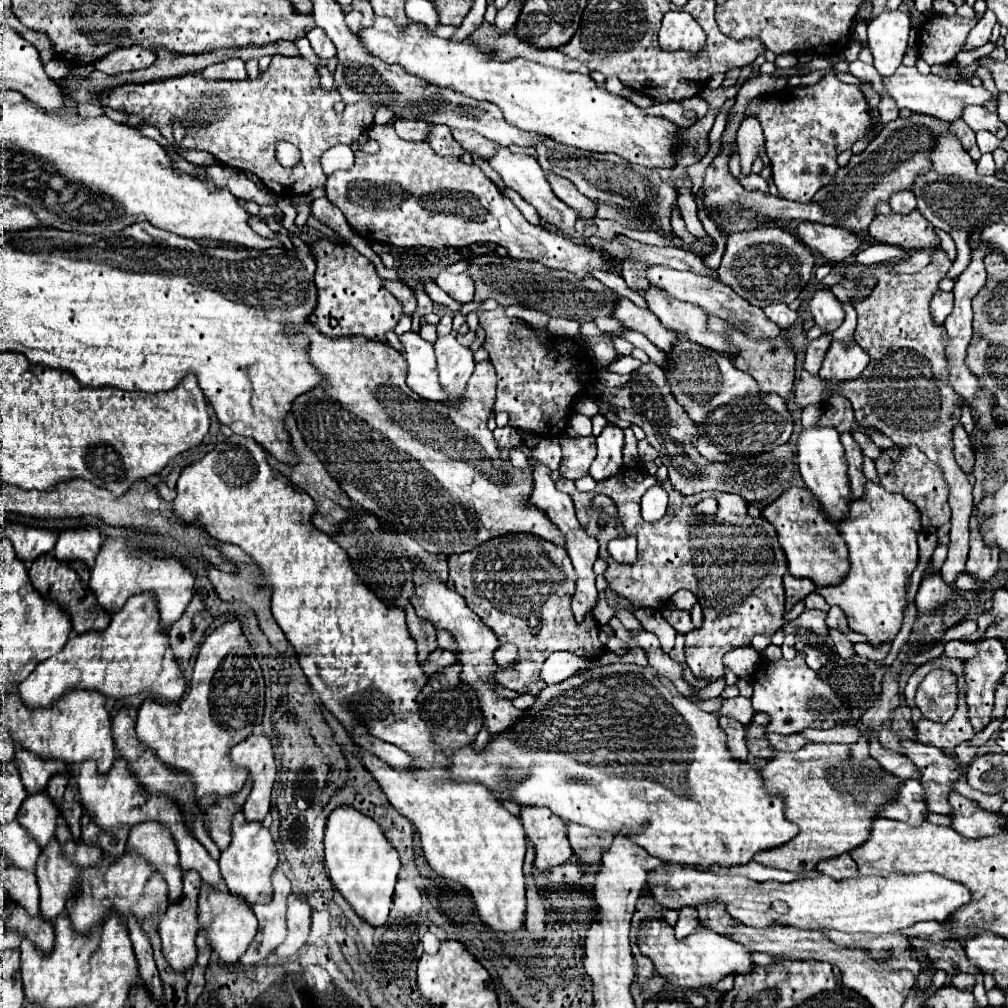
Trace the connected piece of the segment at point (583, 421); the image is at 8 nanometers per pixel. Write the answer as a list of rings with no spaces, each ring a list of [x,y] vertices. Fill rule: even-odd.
[[[572,414],[570,428],[568,428],[568,436],[570,438],[578,438],[578,436],[588,436],[588,434],[592,434],[590,418],[584,416],[584,414]]]

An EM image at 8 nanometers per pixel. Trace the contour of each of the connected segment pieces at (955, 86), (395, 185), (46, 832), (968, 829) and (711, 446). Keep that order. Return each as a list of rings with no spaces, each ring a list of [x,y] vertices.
[[[904,64],[898,66],[898,70],[892,76],[884,76],[882,84],[884,84],[884,90],[890,94],[890,98],[896,102],[896,106],[900,110],[908,108],[916,114],[930,114],[930,116],[936,116],[940,120],[956,120],[962,114],[962,106],[966,106],[966,104],[984,106],[992,98],[990,92],[986,92],[982,86],[974,88],[966,82],[944,80],[944,78],[934,76],[934,74],[924,76],[916,70],[916,66],[904,66]]]
[[[373,126],[367,134],[377,141],[380,150],[376,154],[356,150],[356,162],[350,170],[338,170],[328,176],[326,198],[342,210],[352,230],[368,244],[464,248],[474,242],[492,242],[504,246],[512,258],[566,270],[576,278],[590,278],[594,270],[622,270],[622,260],[598,254],[598,250],[578,246],[530,224],[476,164],[462,164],[454,156],[442,158],[426,142],[406,142],[392,126]]]
[[[30,794],[18,810],[16,822],[38,842],[40,848],[46,848],[56,834],[58,816],[58,808],[46,798],[46,794]]]
[[[950,792],[948,802],[952,806],[952,828],[966,836],[966,838],[980,838],[980,836],[990,836],[990,834],[998,834],[1002,832],[1002,822],[1006,822],[1006,818],[1002,814],[994,814],[988,810],[982,810],[976,802],[960,796],[958,792]]]
[[[680,336],[672,344],[672,350],[666,352],[664,374],[666,374],[668,386],[672,388],[674,398],[678,400],[678,404],[682,404],[682,408],[698,428],[698,438],[694,438],[692,446],[710,462],[732,462],[742,456],[770,452],[786,444],[794,430],[794,420],[788,412],[786,402],[782,402],[782,398],[778,398],[776,394],[758,394],[758,386],[754,386],[754,378],[738,370],[728,356],[716,350],[708,350],[700,344],[694,344],[686,336]]]

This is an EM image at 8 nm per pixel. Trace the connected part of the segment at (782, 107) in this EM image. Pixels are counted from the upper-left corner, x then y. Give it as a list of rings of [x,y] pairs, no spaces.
[[[828,70],[818,84],[784,88],[780,92],[754,98],[746,110],[746,116],[756,114],[766,138],[766,154],[772,162],[772,178],[782,198],[810,202],[810,198],[830,182],[838,168],[836,156],[848,150],[856,140],[864,136],[870,122],[870,108],[864,94],[854,84],[844,84],[836,78],[834,70]]]

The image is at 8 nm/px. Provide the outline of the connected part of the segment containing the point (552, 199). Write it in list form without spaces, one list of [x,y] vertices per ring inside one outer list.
[[[498,148],[496,154],[494,154],[492,158],[488,158],[488,164],[502,176],[504,184],[506,184],[508,188],[516,190],[528,204],[532,204],[544,220],[556,224],[556,226],[558,226],[560,230],[564,230],[564,232],[574,234],[574,236],[576,236],[574,242],[586,244],[586,242],[582,240],[582,236],[578,236],[578,234],[574,232],[574,224],[576,224],[576,220],[578,220],[578,214],[576,214],[570,206],[562,204],[562,202],[554,196],[554,192],[550,190],[550,184],[546,182],[546,172],[538,166],[538,162],[536,162],[534,158],[524,156],[524,154],[522,154],[522,156],[520,156],[520,154],[512,154],[508,148]]]

